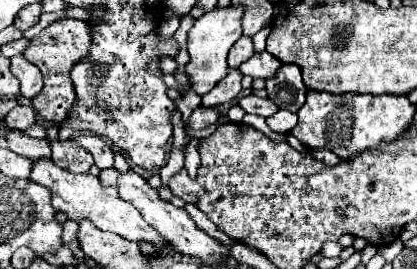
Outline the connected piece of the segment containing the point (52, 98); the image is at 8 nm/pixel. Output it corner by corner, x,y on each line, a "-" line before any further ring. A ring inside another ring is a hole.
64,18
56,20
48,28
44,28
38,36
32,38
30,46
26,48
24,56
36,64
44,76
44,88
42,92
34,98
34,110
48,122
62,122
66,120
66,114
70,112
70,106
76,102
76,92
74,84
70,78
70,70
90,52
92,46
92,34
90,34
90,24
84,20
74,20
74,18

